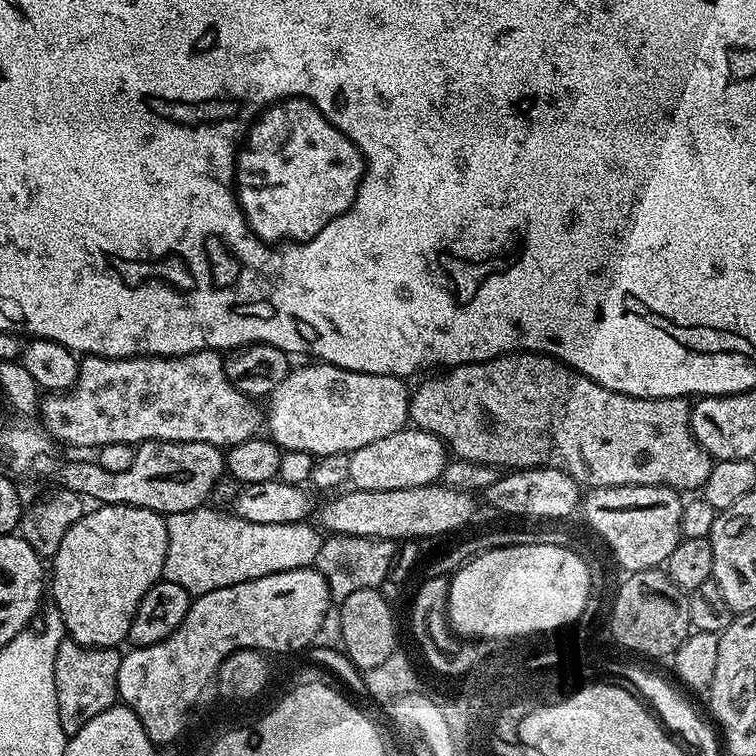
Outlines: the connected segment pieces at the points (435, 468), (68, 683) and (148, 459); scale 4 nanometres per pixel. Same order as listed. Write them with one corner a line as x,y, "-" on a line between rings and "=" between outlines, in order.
406,426
394,434
386,434
386,438
378,438
378,442
369,442
367,446
351,452
348,458
348,484
355,490
406,490
435,484
441,479
449,459
448,449
437,436
415,426
=
65,638
54,658
54,690
58,702
58,718
65,736
73,736
82,724
90,722
102,710
113,707
118,697
118,666
121,653
116,648
84,648
=
145,440
135,445
134,463
119,474
102,470
95,459
68,460
56,476
59,487
74,491
80,497
101,504
129,504
146,510
154,510
165,517
186,510
205,507
208,495
216,488
220,475
225,475
225,453
215,444
206,442
166,442
165,440

